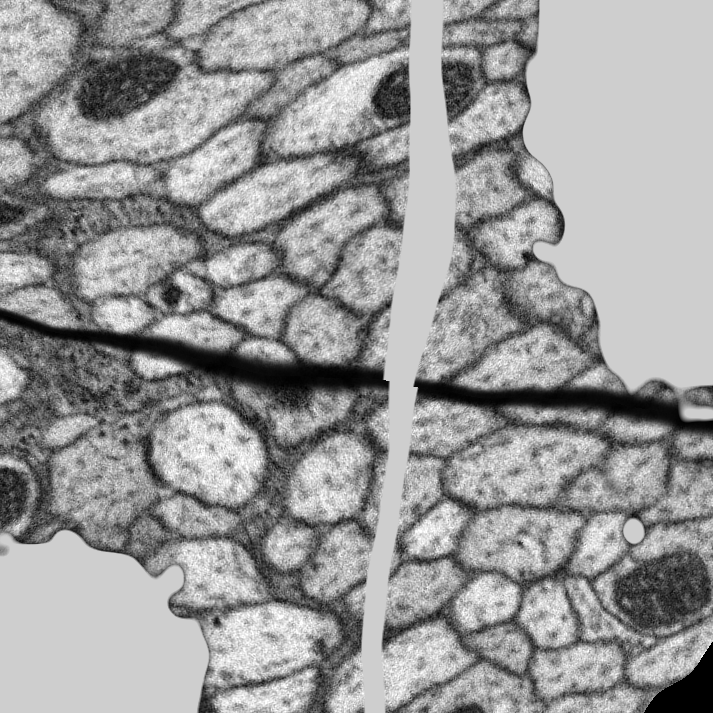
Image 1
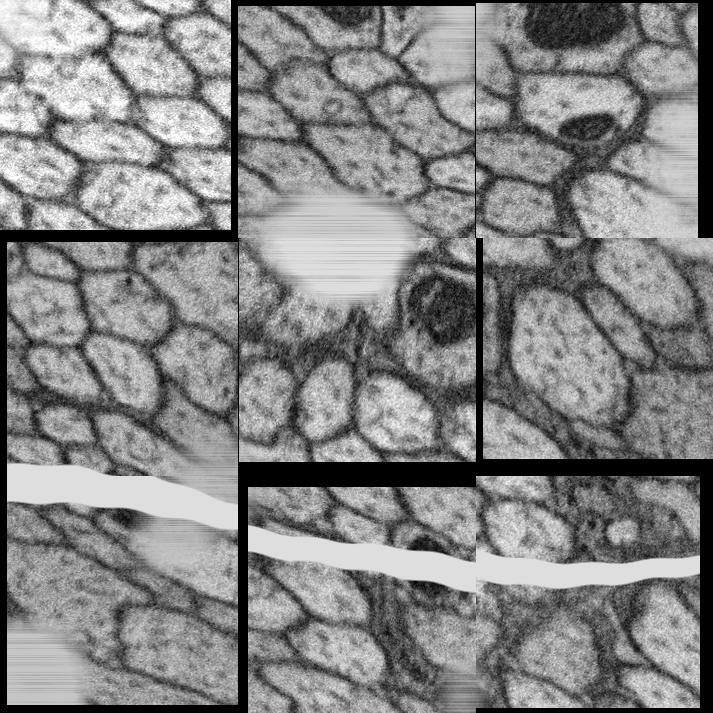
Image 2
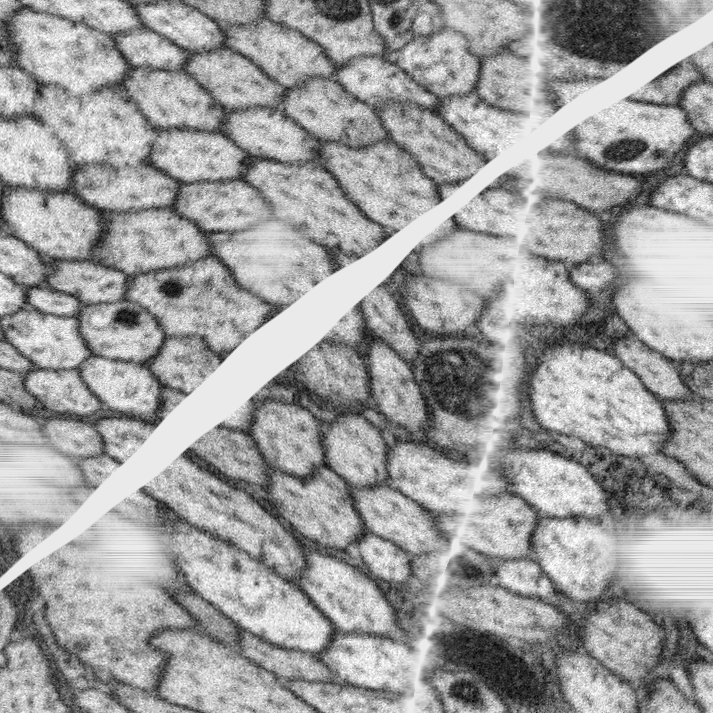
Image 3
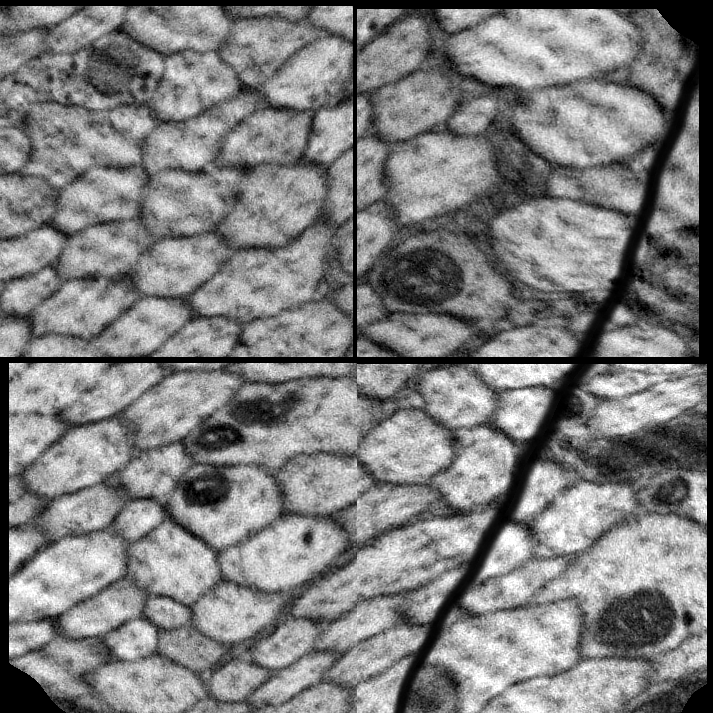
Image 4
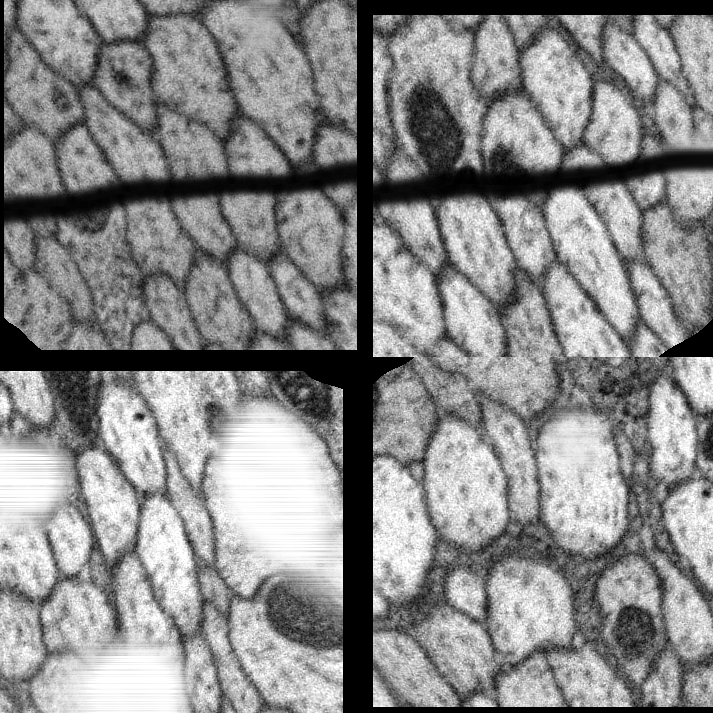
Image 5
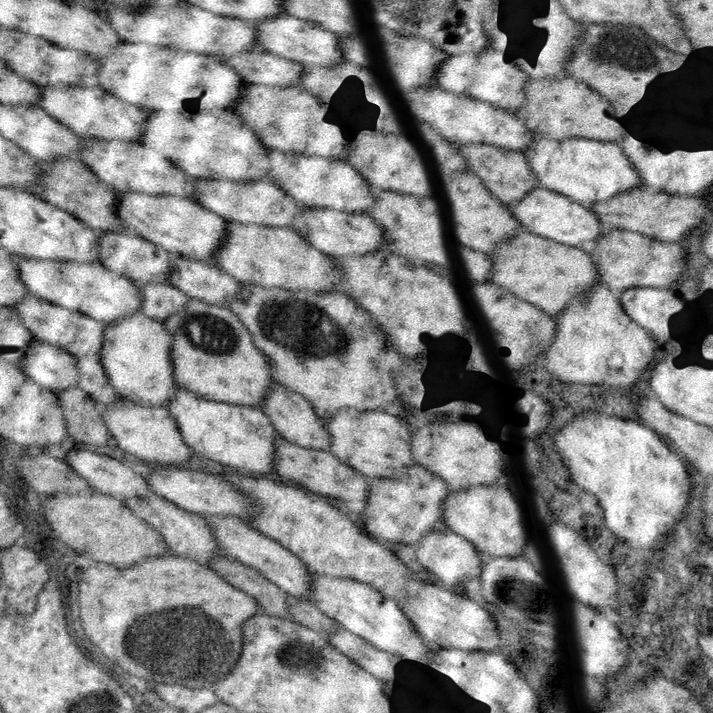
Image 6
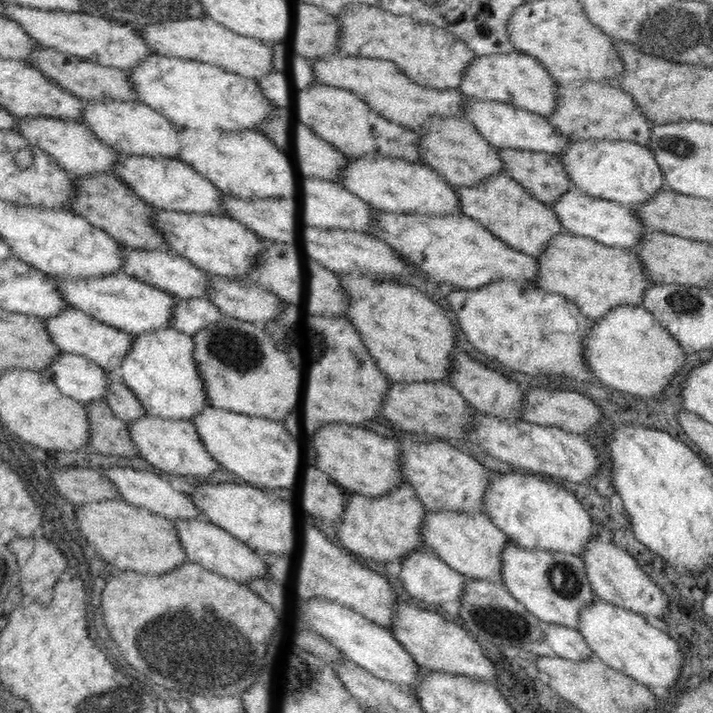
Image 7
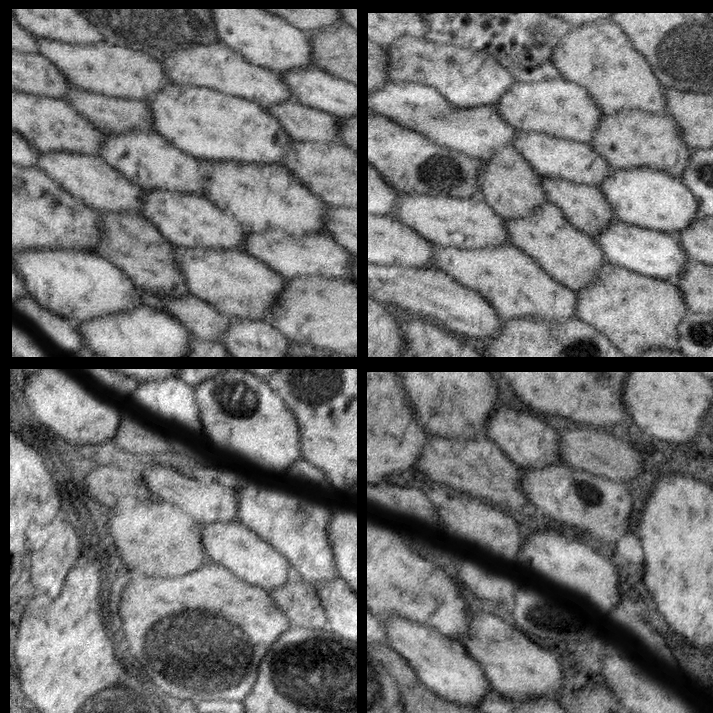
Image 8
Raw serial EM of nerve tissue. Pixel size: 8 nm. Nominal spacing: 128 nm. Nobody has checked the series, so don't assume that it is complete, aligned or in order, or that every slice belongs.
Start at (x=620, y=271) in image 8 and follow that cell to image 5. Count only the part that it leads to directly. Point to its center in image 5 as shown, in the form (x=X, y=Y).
(x=529, y=694)

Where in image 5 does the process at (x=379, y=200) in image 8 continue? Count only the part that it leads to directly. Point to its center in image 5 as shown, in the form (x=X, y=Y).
(x=308, y=224)

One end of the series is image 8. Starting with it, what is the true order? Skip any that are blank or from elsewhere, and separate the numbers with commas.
8, 7, 6, 5, 4, 3, 2, 1

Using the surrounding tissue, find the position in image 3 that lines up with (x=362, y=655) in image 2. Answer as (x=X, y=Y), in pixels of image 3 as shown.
(x=367, y=648)

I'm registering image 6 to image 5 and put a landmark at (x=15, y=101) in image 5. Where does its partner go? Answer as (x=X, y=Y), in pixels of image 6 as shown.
(x=555, y=79)

